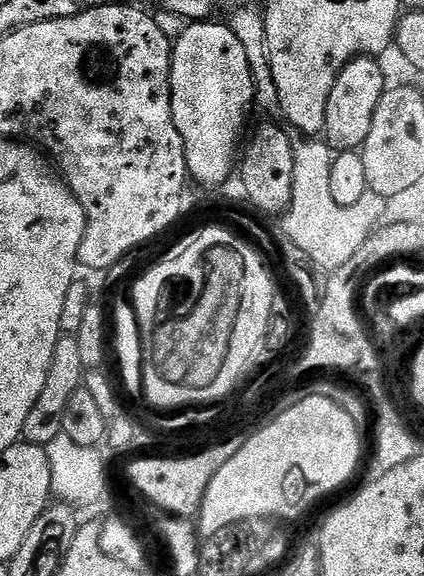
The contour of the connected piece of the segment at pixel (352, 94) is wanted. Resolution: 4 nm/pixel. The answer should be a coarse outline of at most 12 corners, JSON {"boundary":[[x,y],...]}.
{"boundary":[[375,57],[345,65],[323,135],[336,152],[362,148],[388,86]]}

